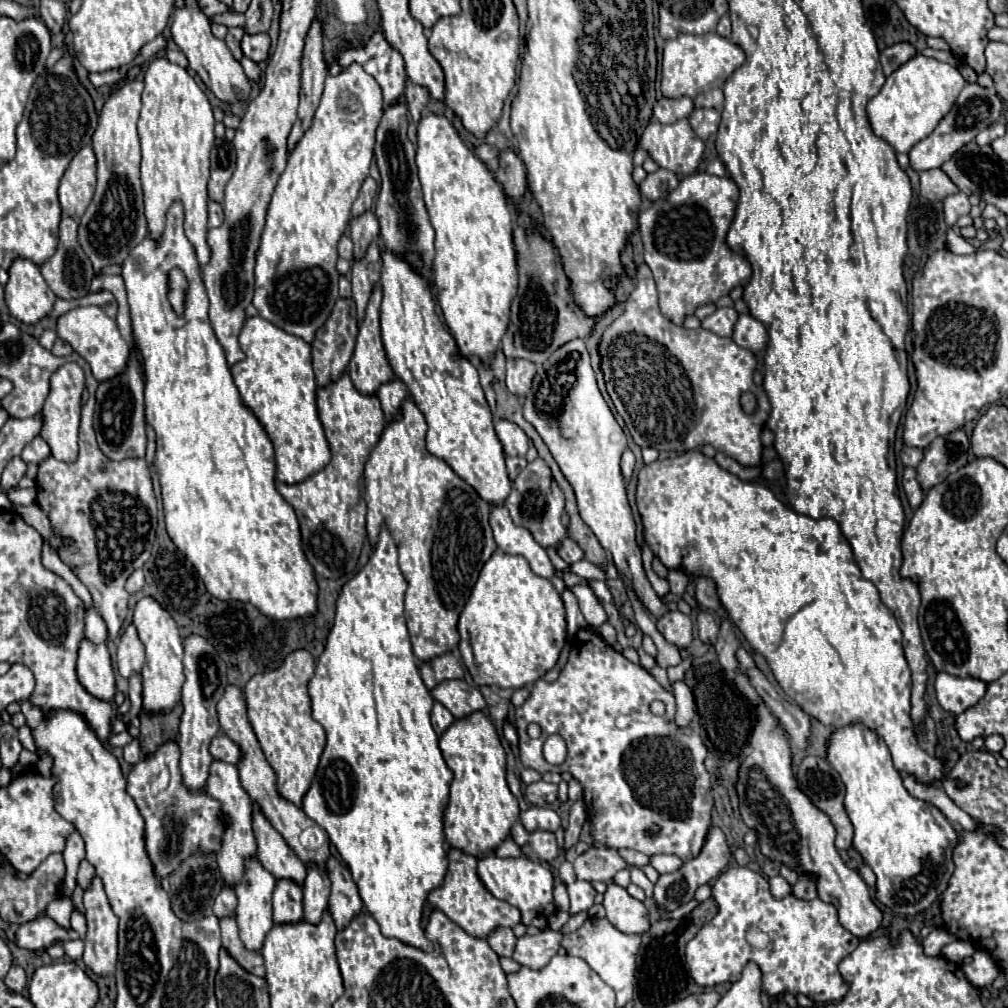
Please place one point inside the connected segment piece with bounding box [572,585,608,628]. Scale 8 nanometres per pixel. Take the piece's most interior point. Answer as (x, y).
(592, 609)

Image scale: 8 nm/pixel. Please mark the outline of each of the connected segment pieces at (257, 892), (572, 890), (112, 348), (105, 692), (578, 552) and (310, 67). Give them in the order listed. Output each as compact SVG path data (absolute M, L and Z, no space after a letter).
M247 859L245 861L245 873L239 881L239 885L235 887L235 893L237 893L237 925L239 925L239 935L241 935L241 941L245 943L247 949L251 951L261 951L263 947L263 939L267 935L267 931L271 929L273 925L273 911L271 911L271 893L273 893L273 875L255 859Z
M575 881L575 883L567 885L567 893L569 893L569 899L571 899L569 915L577 915L581 911L587 911L593 905L595 889L587 881Z
M95 305L77 307L77 309L71 309L65 315L61 315L57 319L57 337L67 341L73 347L73 351L79 353L91 365L93 377L97 381L111 379L113 375L121 373L125 369L125 365L127 365L129 345L119 335L117 323L113 319L109 319L101 307L95 307Z
M87 637L81 639L79 659L77 659L77 677L81 685L95 697L111 701L115 695L115 675L105 643L91 643Z
M565 539L565 541L561 543L561 549L559 549L557 553L559 553L561 559L567 561L567 563L585 559L585 557L583 557L583 549L579 549L579 545L575 545L575 541L571 541L571 539Z
M315 19L305 37L303 61L301 61L301 93L299 93L299 113L289 135L289 149L301 139L305 129L311 125L311 117L319 107L323 95L323 81L327 77L327 65L323 59L323 23Z

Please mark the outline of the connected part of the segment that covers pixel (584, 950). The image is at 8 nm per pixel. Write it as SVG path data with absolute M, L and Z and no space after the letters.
M587 919L571 937L569 933L563 935L561 947L565 947L565 951L569 955L577 955L581 959L585 959L591 969L609 985L615 989L617 993L617 1007L625 1007L635 991L635 957L639 951L639 943L641 937L637 933L619 933L619 929L615 929L607 919Z

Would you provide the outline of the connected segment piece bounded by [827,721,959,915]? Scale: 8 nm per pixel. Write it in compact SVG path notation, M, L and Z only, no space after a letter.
M861 721L837 727L827 739L827 763L845 783L845 811L855 827L853 847L877 875L875 897L899 915L929 909L955 871L951 849L959 843L949 819L931 803L915 799L903 785L883 739Z

